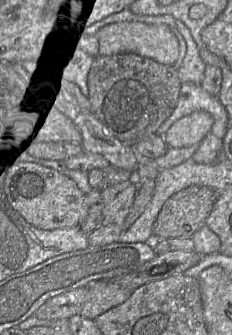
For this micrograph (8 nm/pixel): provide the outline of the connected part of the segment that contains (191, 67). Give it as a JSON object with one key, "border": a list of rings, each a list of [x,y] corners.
{"border":[[[175,19],[176,29],[186,42],[186,54],[182,63],[178,66],[178,77],[181,83],[200,84],[206,64],[202,60],[199,48],[194,41],[190,30],[178,19]]]}

